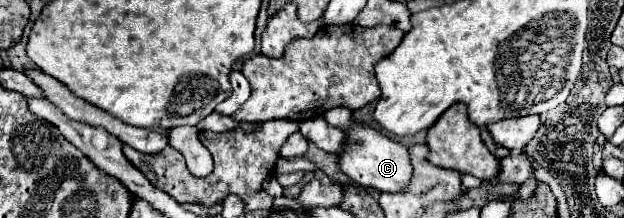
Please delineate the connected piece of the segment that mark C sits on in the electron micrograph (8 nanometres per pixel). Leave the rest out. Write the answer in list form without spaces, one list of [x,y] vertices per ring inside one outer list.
[[[334,107],[324,113],[324,119],[328,121],[328,125],[348,131],[348,147],[344,149],[344,155],[340,155],[342,171],[350,175],[350,179],[356,181],[358,185],[372,187],[378,191],[388,191],[388,193],[402,191],[410,183],[412,171],[414,171],[408,149],[402,143],[388,139],[386,135],[382,135],[372,127],[368,129],[368,127],[356,125],[350,117],[352,117],[352,111],[348,107]]]

